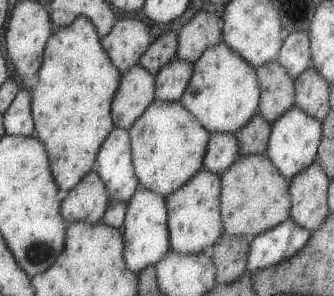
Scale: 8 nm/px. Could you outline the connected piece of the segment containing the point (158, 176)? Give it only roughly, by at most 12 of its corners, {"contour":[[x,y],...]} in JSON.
{"contour":[[154,100],[130,132],[140,184],[167,198],[204,167],[210,133]]}

